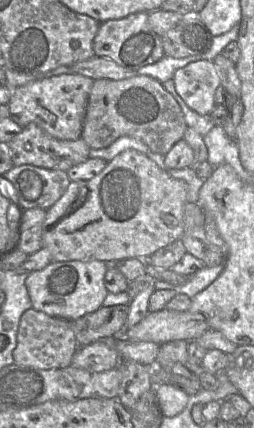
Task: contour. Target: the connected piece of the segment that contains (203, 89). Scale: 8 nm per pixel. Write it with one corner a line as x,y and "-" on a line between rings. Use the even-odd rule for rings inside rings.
198,60
176,70
175,88
186,105
202,116
209,116
216,103
215,91
221,85
215,63

